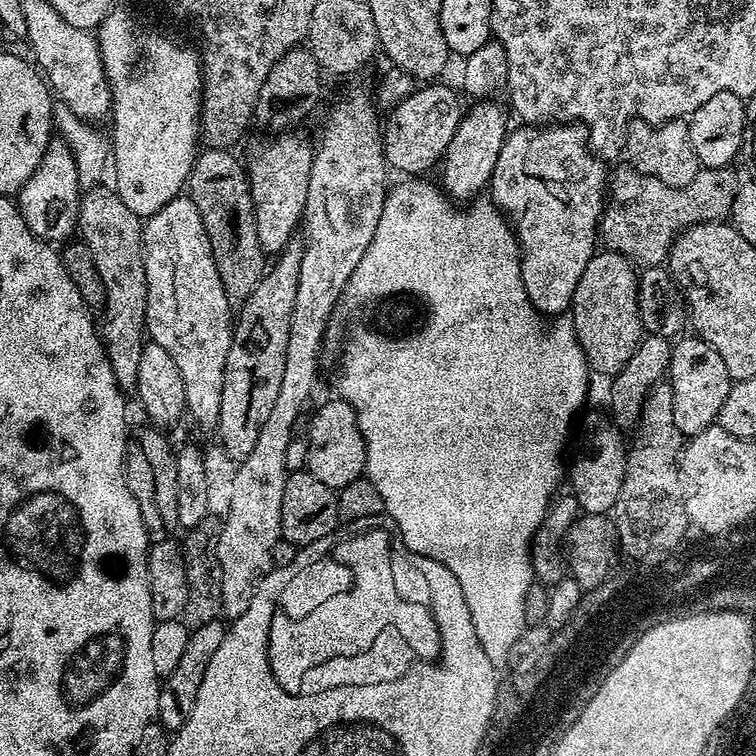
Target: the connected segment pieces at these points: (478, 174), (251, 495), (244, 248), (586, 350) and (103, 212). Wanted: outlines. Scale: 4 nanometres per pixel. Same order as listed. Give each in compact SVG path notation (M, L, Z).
M489 98L473 103L471 105L473 108L469 112L467 109L461 115L458 130L454 132L454 138L450 140L450 146L442 161L442 169L444 168L442 188L453 201L475 201L483 193L480 191L483 188L485 191L491 185L494 166L498 162L498 154L510 131L509 113L507 111L504 113L495 104L496 102L495 99Z
M360 84L354 85L353 88L329 110L328 121L324 124L324 137L321 138L320 144L318 140L312 154L310 190L306 190L306 206L304 207L304 219L302 221L304 253L302 254L302 264L298 275L298 292L297 298L294 301L294 314L290 318L290 342L286 346L286 374L282 374L282 386L278 389L278 399L274 402L274 410L270 410L270 415L266 417L266 423L262 425L262 431L258 434L258 442L255 444L254 450L250 450L250 454L246 454L246 458L235 465L236 473L232 476L232 493L228 496L228 516L225 515L223 517L224 529L216 543L218 562L222 566L222 613L229 621L237 620L237 618L243 614L246 610L246 606L250 602L250 598L254 594L254 590L258 586L258 582L266 573L272 571L274 567L272 555L274 554L274 546L281 540L282 496L289 475L289 470L286 466L286 446L290 446L290 442L294 439L295 432L292 431L296 428L296 419L299 418L300 411L304 408L304 403L311 398L312 391L316 388L316 370L320 366L320 347L324 344L324 332L326 336L326 333L329 331L332 311L341 303L344 295L344 288L350 282L350 274L354 274L358 262L362 262L362 254L366 254L366 250L374 238L374 230L378 230L378 218L382 218L382 206L386 202L386 198L390 191L390 183L388 184L390 169L386 162L386 158L384 157L382 122L381 120L379 122L376 118L376 112L372 104L374 105L373 89L371 87L369 89L363 88Z
M227 149L201 151L188 177L186 194L202 216L210 238L212 257L222 278L228 303L234 308L244 304L266 271L266 253L258 240L257 223L254 222L253 200L243 163Z
M600 250L586 262L586 270L582 270L578 286L574 286L570 319L578 346L582 346L582 354L595 375L597 372L605 378L617 376L622 366L630 362L645 335L644 323L640 320L639 293L637 269L625 256Z
M97 186L87 189L80 198L80 219L78 221L79 239L90 246L90 255L94 258L94 266L98 270L98 278L102 278L104 287L104 328L102 324L102 343L104 353L108 356L110 366L114 370L116 385L125 394L136 391L138 382L138 362L141 361L143 348L146 343L146 325L148 315L148 287L146 286L146 266L144 265L144 225L141 217L134 214L122 202L122 198L116 192L115 187Z

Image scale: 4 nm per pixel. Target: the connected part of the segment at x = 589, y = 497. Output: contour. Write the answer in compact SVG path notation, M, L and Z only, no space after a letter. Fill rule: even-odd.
M596 416L589 418L589 432L585 434L576 457L573 460L571 457L566 472L567 483L572 483L571 495L576 497L581 513L589 516L611 513L618 501L618 492L622 490L623 478L630 468L629 449L624 446L625 433L607 419L604 420L599 420Z

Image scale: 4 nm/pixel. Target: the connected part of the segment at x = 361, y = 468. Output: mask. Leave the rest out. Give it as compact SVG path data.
M328 400L312 416L308 424L308 463L306 471L333 490L350 486L350 482L361 479L366 472L366 442L356 421L356 411L346 401Z

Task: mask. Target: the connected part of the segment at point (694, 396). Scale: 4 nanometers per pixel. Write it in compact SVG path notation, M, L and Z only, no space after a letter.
M680 338L672 344L672 360L666 373L673 390L674 419L685 438L702 434L702 430L720 419L722 402L734 383L726 370L726 362L704 340Z

